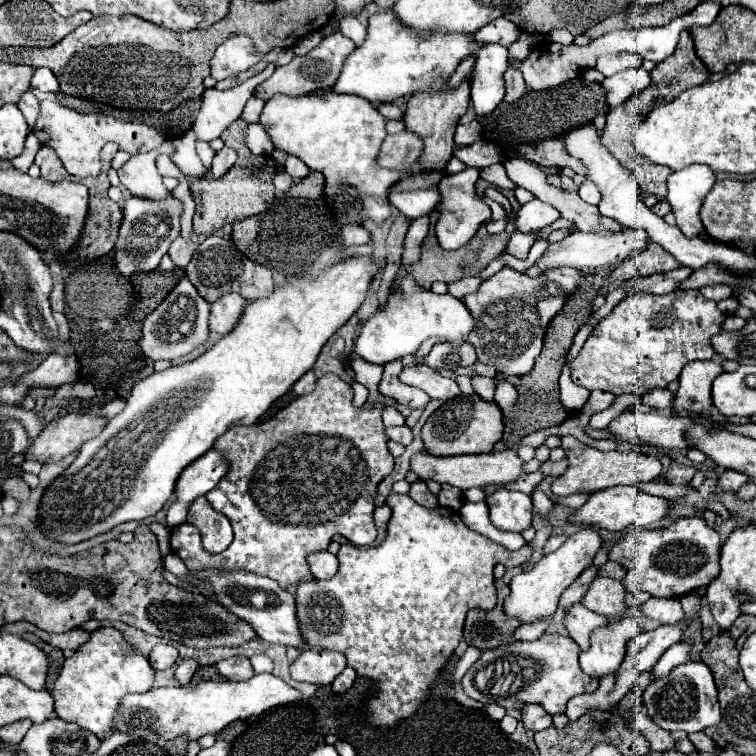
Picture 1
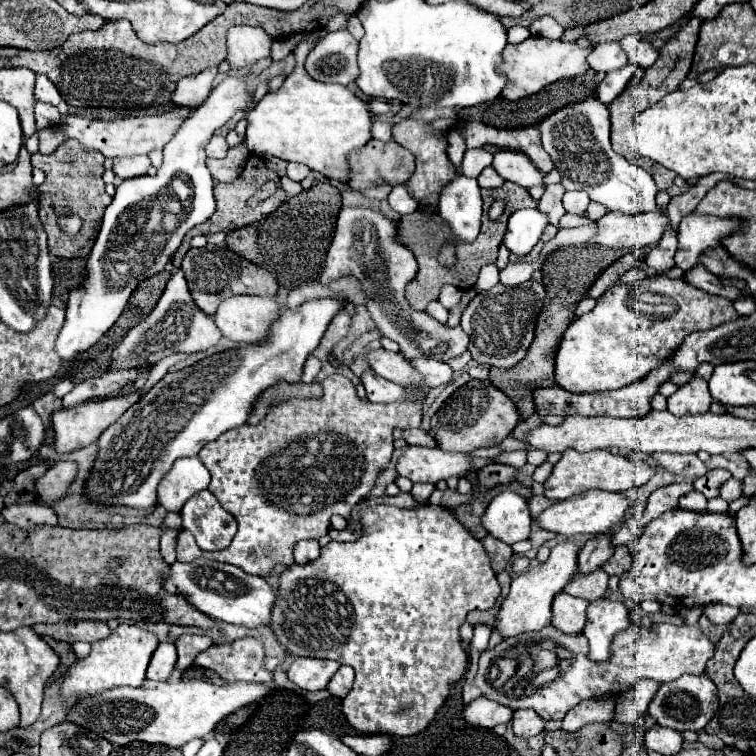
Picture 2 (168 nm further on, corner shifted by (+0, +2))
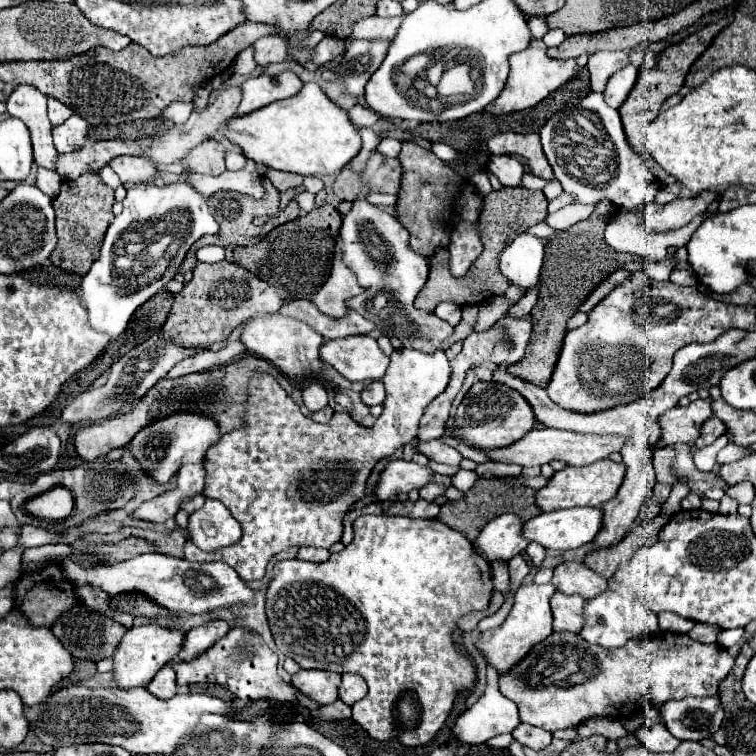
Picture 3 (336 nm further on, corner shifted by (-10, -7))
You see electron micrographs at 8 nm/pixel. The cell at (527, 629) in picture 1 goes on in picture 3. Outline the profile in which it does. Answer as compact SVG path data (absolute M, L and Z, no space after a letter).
M487 667L487 689L483 693L483 697L473 705L469 707L465 713L461 713L453 725L453 735L459 743L467 743L467 745L481 745L485 743L487 739L495 737L495 735L501 735L501 733L511 733L517 725L519 725L519 713L517 713L517 705L503 697L501 691L499 691L499 675L495 669Z

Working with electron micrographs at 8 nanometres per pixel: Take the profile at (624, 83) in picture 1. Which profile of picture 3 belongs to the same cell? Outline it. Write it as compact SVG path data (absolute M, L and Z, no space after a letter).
M627 65L627 67L619 69L615 75L611 75L611 79L607 81L607 87L603 91L607 105L611 105L613 109L619 109L623 105L623 101L627 99L629 91L633 89L637 75L639 75L639 69L633 65Z

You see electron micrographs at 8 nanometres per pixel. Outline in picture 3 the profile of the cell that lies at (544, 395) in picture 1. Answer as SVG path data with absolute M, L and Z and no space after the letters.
M601 201L597 203L595 211L591 213L589 219L583 219L575 225L571 225L565 231L559 231L547 245L545 245L545 259L543 259L543 271L541 271L541 281L539 281L539 299L531 311L531 321L533 321L533 333L531 333L531 343L527 345L527 355L523 361L509 365L509 373L535 383L539 387L547 387L555 361L559 357L563 337L567 333L565 323L567 319L577 311L577 307L587 299L587 295L607 277L611 271L619 269L623 263L633 261L635 257L631 253L619 253L611 249L605 239L603 231L613 217L613 213L619 213L619 209L613 203Z

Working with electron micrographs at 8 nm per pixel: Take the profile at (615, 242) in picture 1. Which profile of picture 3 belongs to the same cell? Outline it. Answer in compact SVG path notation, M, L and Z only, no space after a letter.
M703 191L697 197L689 199L675 199L667 205L649 203L645 209L641 209L641 215L645 223L655 231L669 231L685 227L695 215L701 215L707 211L707 207L717 199L715 191Z

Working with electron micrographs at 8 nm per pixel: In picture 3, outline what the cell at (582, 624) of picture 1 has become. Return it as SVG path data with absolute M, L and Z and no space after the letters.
M555 593L551 597L551 613L553 613L553 631L571 631L579 633L583 627L583 597Z

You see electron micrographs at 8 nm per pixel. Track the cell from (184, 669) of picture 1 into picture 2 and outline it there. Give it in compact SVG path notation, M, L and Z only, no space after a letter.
M191 634L181 636L181 638L175 642L177 652L179 652L177 670L185 672L189 666L193 666L197 654L205 652L211 644L213 644L213 642L211 642L211 638L207 638L207 636L191 636Z

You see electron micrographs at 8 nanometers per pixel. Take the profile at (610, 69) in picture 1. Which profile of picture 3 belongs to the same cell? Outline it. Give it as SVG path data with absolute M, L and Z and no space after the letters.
M599 51L599 53L593 53L587 61L591 91L601 93L605 89L609 77L625 65L629 65L629 57L627 57L625 51Z

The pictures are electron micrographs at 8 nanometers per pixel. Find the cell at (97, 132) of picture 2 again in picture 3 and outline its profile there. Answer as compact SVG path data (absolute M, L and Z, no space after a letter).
M227 87L227 89L223 89L223 91L217 95L217 99L215 99L207 109L203 109L203 111L199 111L199 113L197 113L197 111L191 113L191 117L189 117L187 123L183 123L183 125L173 125L173 127L167 129L165 133L155 135L153 139L157 141L157 145L153 145L153 147L147 151L147 157L153 159L153 161L159 161L159 163L179 163L179 161L183 161L185 155L187 155L195 145L199 145L201 141L213 137L213 133L217 131L217 127L225 125L225 121L231 117L231 113L235 115L239 103L241 103L241 87Z

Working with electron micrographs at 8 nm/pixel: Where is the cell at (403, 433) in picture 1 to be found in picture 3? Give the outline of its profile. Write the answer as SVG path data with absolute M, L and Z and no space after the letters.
M439 439L429 441L429 443L419 443L419 451L423 455L427 455L429 459L433 459L437 463L445 463L445 465L459 465L463 459L457 449L441 443Z

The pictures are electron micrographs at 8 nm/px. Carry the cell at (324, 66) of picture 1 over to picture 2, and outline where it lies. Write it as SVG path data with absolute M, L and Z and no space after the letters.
M329 32L307 56L307 74L319 82L349 86L357 74L359 42L347 32Z

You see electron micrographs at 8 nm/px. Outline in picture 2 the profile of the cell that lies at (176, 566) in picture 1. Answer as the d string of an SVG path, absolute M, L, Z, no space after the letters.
M165 530L165 534L161 536L161 556L167 564L171 564L171 552L175 552L177 534L179 534L179 530Z

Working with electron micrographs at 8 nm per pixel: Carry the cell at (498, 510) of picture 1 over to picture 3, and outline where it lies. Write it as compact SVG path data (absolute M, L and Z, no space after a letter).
M501 515L489 521L477 539L473 541L475 551L485 557L489 563L493 561L509 561L515 555L521 555L529 541L521 533L523 521L517 515Z

